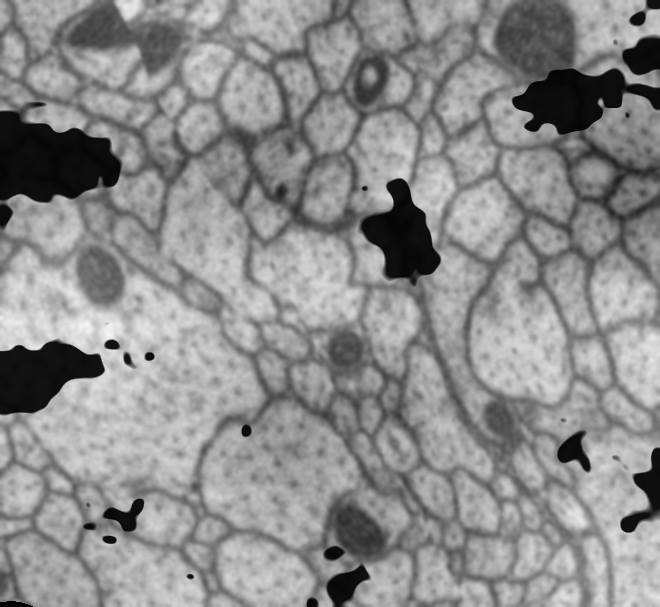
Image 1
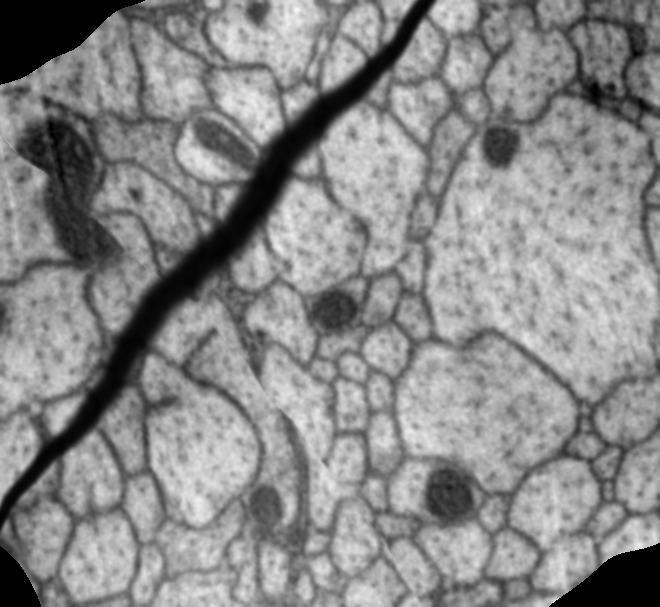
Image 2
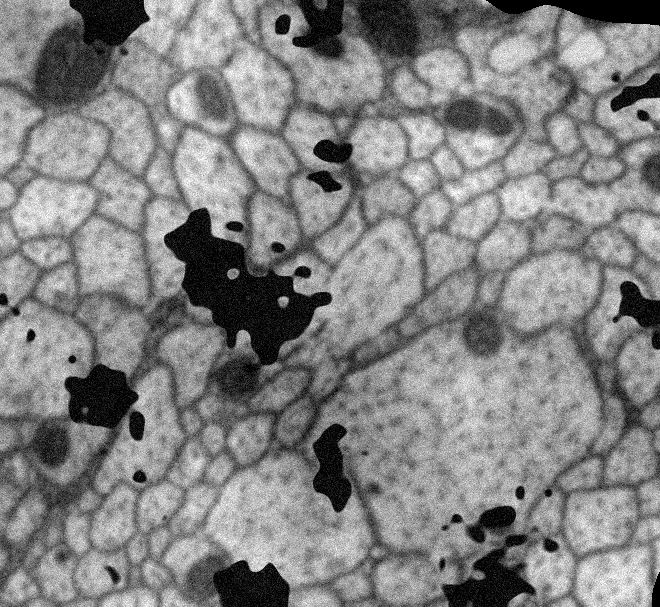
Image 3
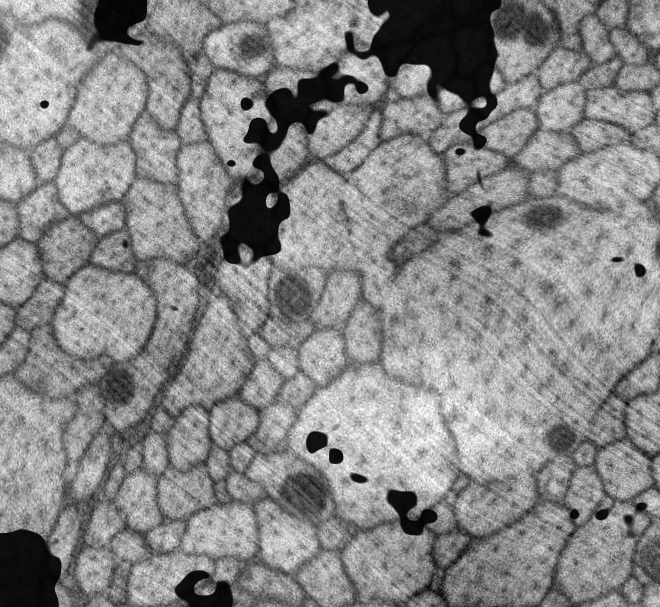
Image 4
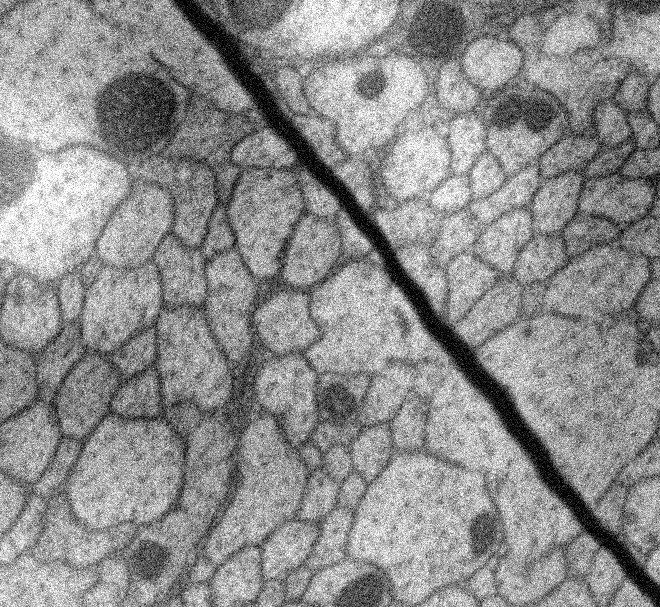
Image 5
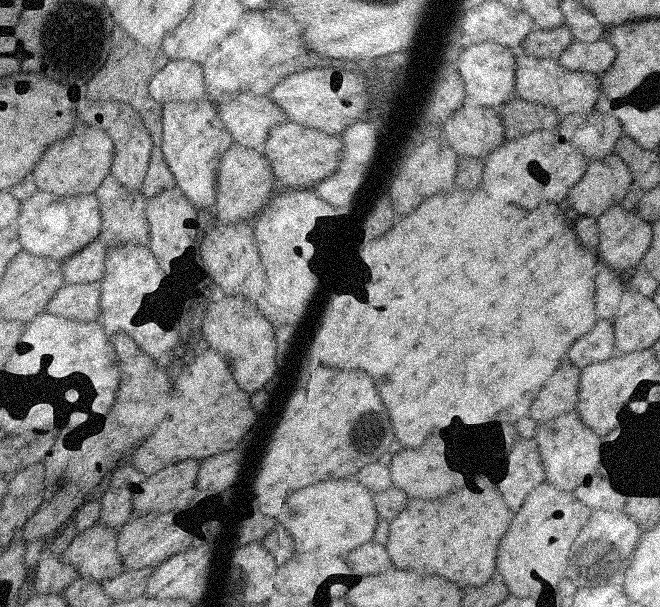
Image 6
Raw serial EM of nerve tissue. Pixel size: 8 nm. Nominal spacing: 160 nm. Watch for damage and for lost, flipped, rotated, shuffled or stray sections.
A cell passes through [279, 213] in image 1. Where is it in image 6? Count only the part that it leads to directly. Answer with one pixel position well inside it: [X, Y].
[335, 190]

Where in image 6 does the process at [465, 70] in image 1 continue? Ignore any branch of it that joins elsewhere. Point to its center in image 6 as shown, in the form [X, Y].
[133, 143]

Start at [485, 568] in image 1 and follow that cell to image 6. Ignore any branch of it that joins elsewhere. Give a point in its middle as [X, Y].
[149, 540]

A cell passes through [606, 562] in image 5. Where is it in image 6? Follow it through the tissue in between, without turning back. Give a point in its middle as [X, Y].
[521, 469]

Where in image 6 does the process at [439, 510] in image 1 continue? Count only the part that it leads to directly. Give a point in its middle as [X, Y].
[224, 471]

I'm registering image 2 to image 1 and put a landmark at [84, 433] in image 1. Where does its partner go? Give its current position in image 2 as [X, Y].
[608, 265]

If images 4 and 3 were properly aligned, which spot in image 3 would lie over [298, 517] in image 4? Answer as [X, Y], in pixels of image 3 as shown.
[200, 595]

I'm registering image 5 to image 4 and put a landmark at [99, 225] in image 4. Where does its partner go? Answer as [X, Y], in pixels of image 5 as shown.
[126, 363]

